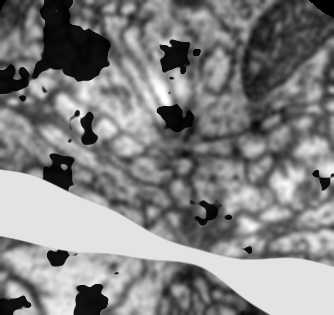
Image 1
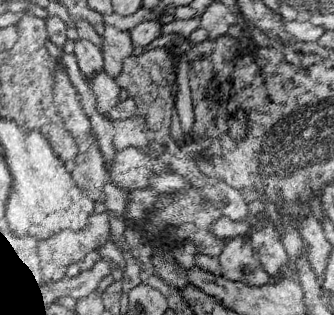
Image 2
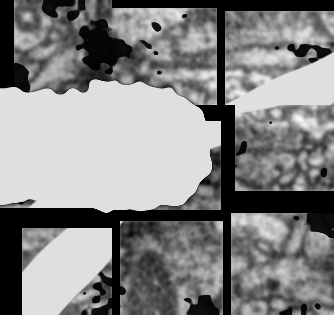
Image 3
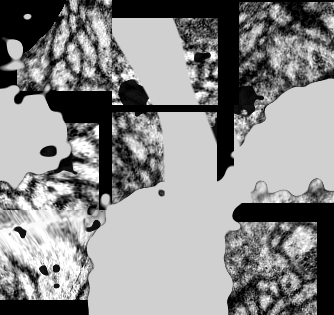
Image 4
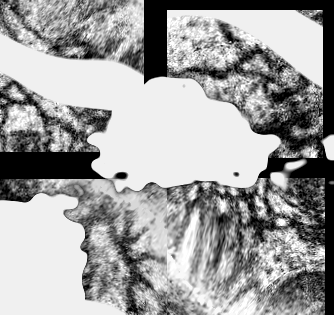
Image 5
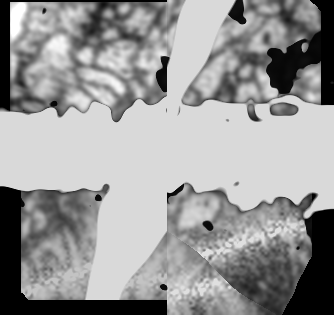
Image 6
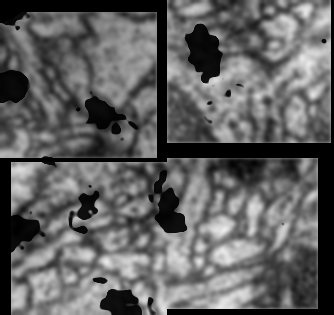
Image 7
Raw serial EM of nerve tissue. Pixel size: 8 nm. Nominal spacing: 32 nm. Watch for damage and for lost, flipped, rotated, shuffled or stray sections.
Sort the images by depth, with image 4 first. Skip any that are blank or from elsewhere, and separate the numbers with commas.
4, 6, 5, 1, 2, 7, 3

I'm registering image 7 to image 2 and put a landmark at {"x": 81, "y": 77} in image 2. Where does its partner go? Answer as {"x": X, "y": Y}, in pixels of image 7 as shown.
{"x": 95, "y": 229}

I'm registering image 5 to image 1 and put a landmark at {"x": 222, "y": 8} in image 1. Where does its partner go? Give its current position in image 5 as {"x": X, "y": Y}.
{"x": 278, "y": 252}

